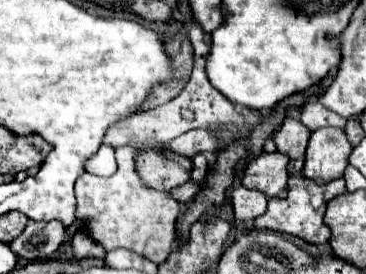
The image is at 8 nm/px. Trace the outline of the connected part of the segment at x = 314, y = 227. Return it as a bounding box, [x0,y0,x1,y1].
[254,173,346,245]

